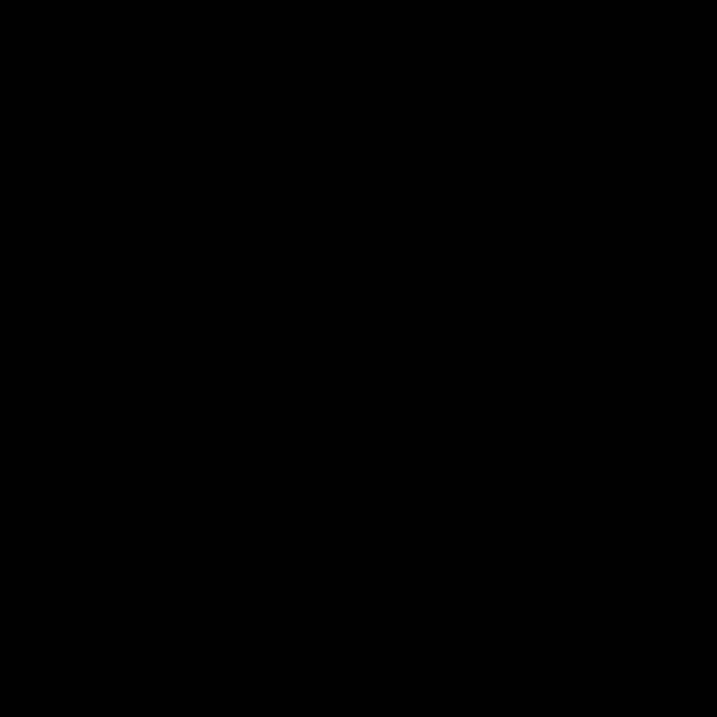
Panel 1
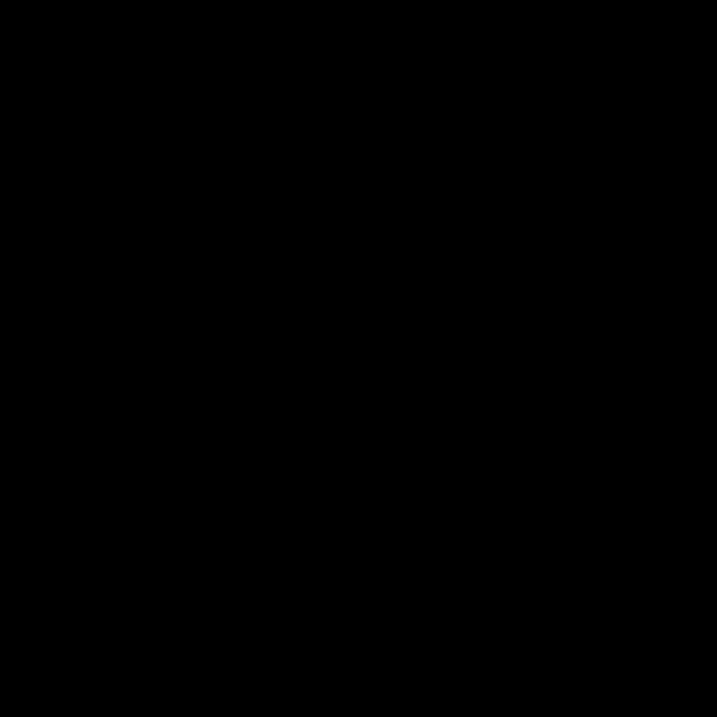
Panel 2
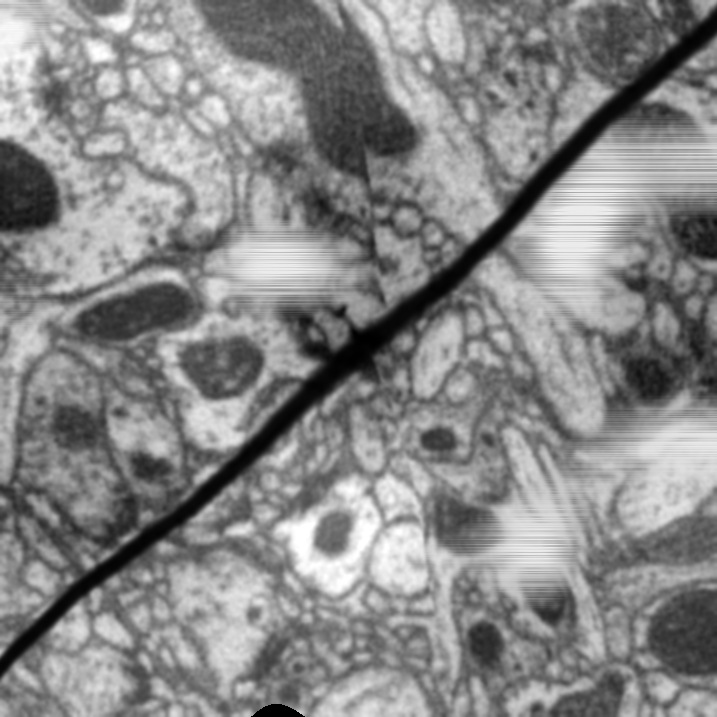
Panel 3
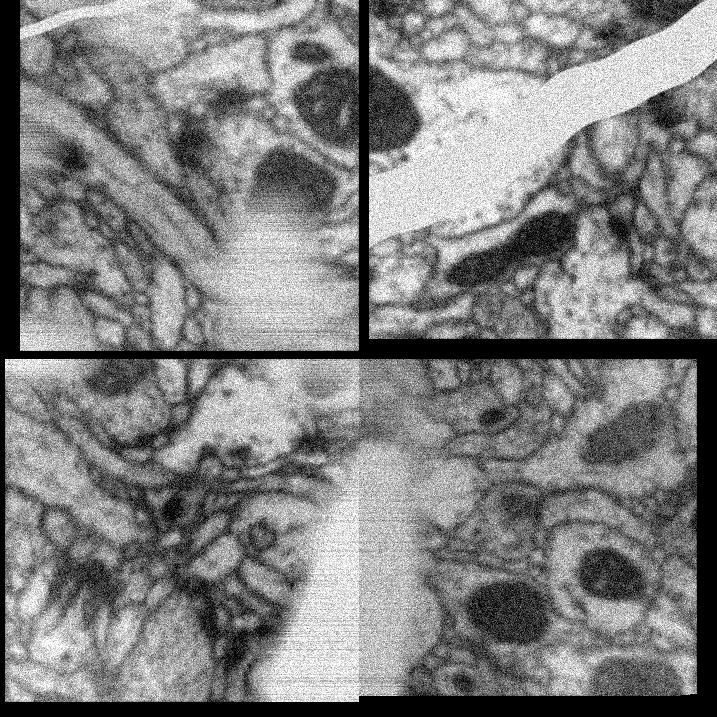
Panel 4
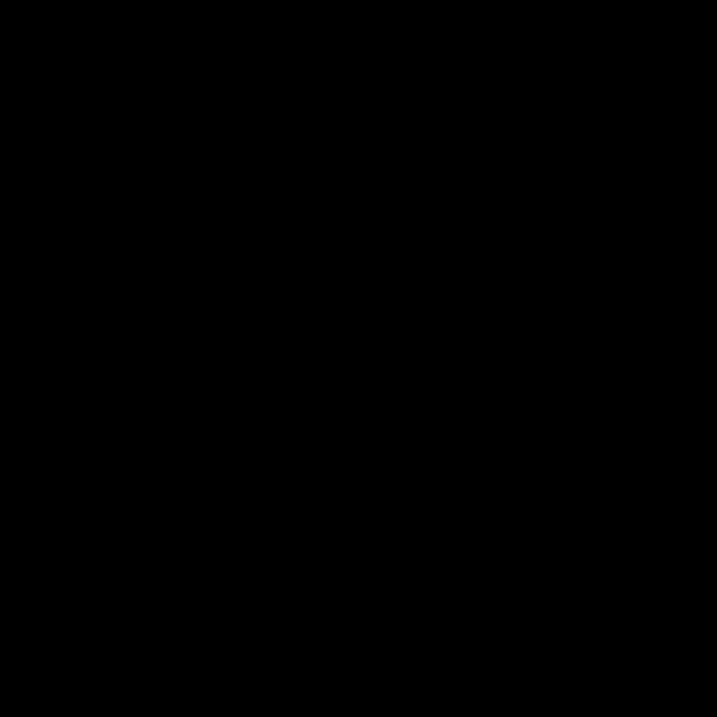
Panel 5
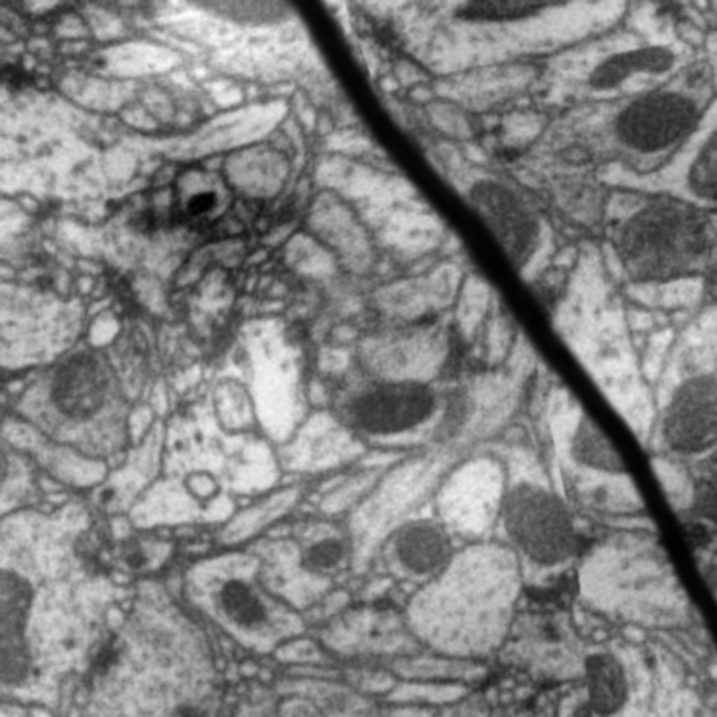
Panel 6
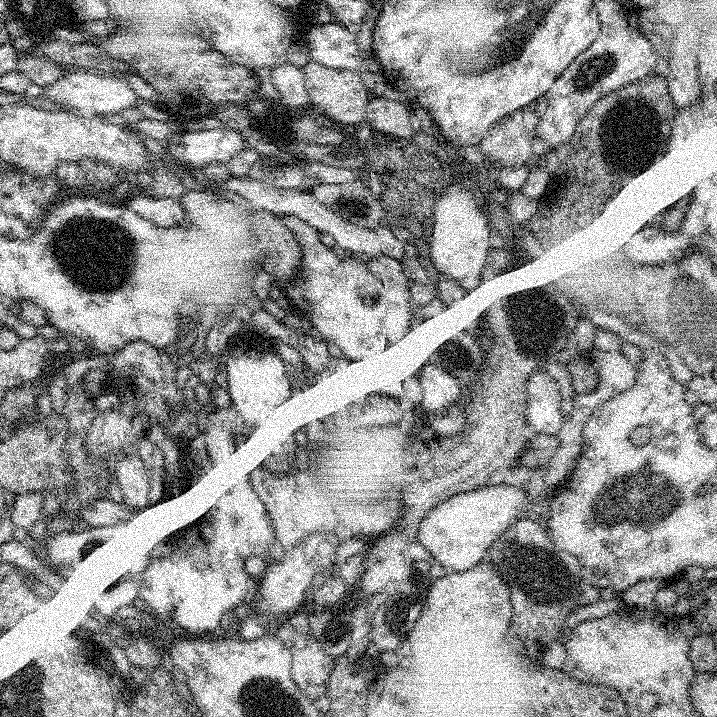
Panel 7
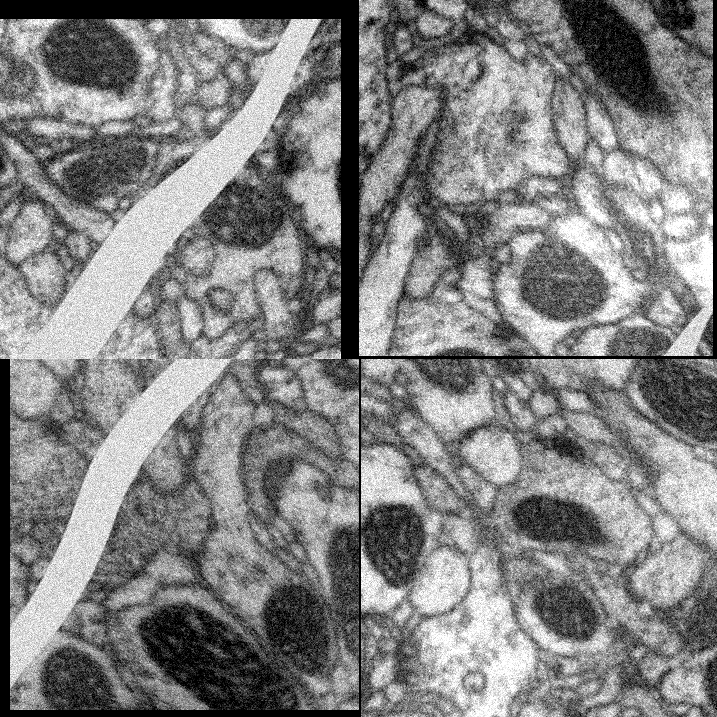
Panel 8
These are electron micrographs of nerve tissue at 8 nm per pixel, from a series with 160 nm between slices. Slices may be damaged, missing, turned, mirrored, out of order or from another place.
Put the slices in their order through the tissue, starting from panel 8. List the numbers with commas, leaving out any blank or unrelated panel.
8, 3, 4, 6, 7

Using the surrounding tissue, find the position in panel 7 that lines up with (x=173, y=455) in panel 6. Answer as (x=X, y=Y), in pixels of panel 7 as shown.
(x=166, y=491)

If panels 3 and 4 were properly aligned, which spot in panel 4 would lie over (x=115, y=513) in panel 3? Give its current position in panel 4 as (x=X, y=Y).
(x=149, y=423)

